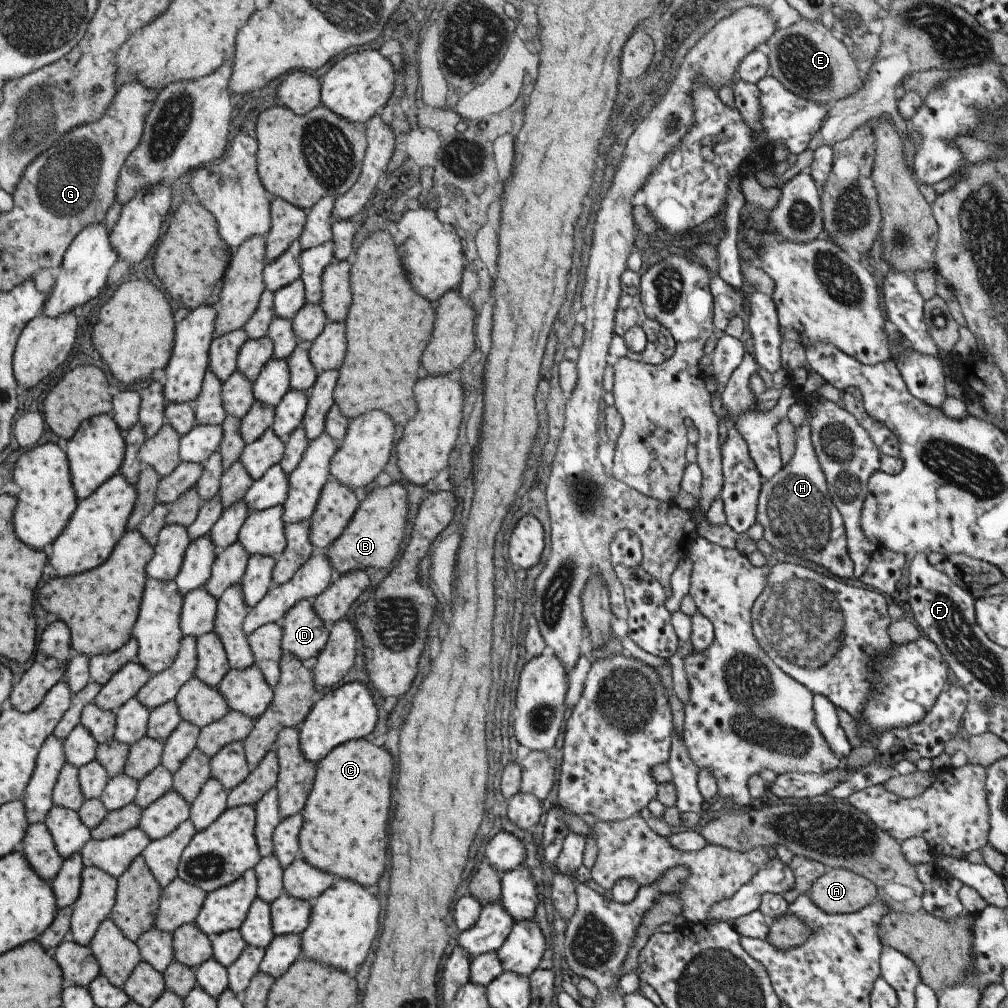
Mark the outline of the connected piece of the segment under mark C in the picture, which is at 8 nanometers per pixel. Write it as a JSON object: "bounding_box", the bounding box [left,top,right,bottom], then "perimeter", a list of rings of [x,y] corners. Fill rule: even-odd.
{"bounding_box":[298,739,393,886],"perimeter":[[[363,739],[348,740],[316,763],[316,775],[298,834],[299,858],[337,878],[373,886],[385,870],[387,818],[393,760],[385,748]]]}

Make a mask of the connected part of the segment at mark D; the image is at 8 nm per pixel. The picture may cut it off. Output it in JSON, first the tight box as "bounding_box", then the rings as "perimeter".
{"bounding_box":[279,601,329,661],"perimeter":[[[311,601],[295,603],[281,618],[279,625],[282,630],[282,652],[292,654],[300,661],[316,657],[325,646],[329,627],[311,609]]]}

